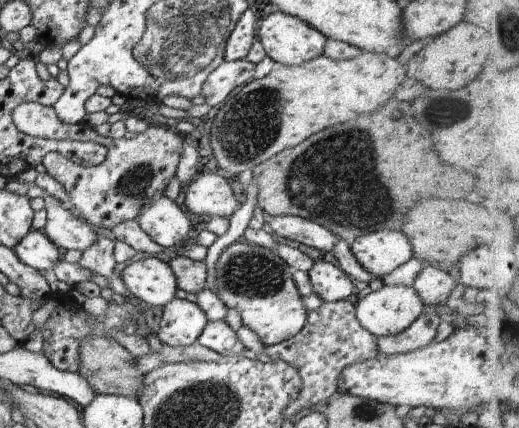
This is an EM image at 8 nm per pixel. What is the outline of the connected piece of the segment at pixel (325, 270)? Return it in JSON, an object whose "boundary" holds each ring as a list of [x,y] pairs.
{"boundary":[[[323,259],[315,261],[306,273],[323,303],[342,301],[357,292],[353,278],[341,267]]]}

